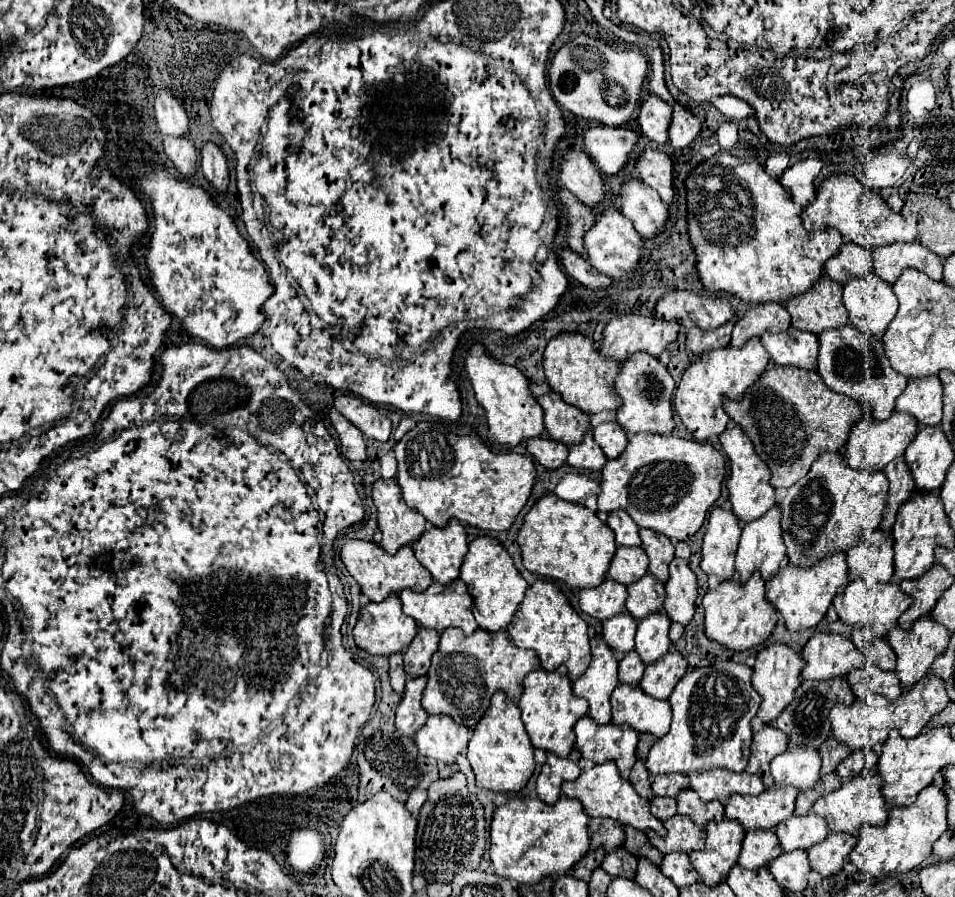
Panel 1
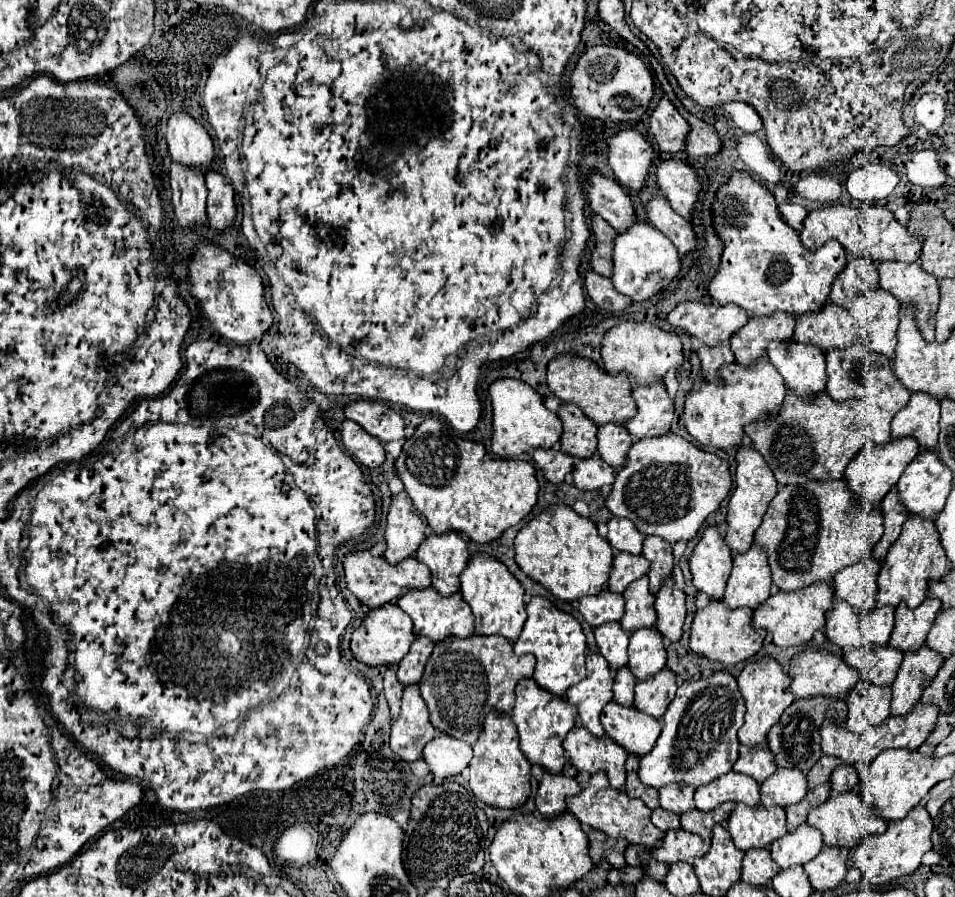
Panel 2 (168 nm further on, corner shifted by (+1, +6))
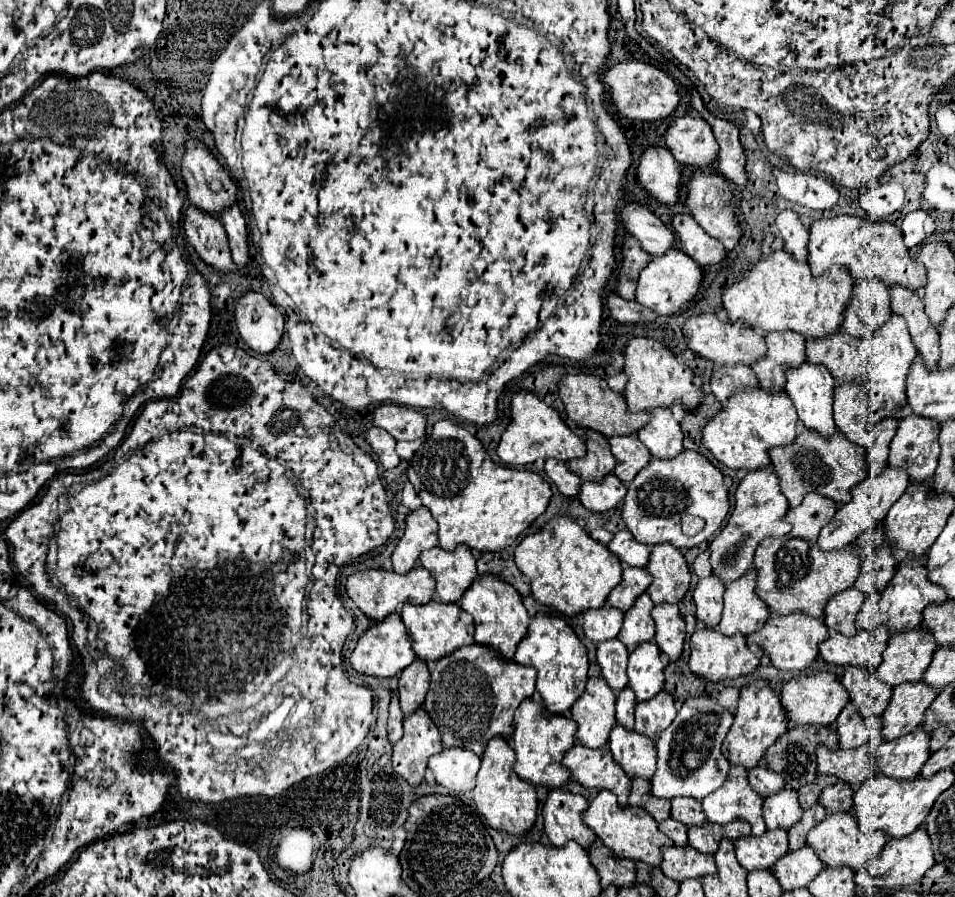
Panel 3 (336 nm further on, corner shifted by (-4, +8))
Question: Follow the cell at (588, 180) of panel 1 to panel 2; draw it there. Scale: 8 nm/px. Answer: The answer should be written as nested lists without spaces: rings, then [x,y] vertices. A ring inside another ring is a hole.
[[[600,173],[590,175],[588,201],[592,211],[606,219],[618,233],[630,229],[638,221],[630,195],[616,181],[606,179]]]

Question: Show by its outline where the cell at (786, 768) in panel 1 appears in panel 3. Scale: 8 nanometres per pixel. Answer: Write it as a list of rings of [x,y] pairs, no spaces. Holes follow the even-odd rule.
[[[783,787],[775,795],[769,795],[763,803],[763,819],[767,823],[767,829],[789,829],[793,823],[797,823],[803,815],[799,795],[791,787]]]

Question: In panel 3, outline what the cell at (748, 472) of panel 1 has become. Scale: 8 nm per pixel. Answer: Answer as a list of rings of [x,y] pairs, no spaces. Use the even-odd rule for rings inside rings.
[[[773,469],[749,471],[741,479],[741,483],[735,491],[735,507],[731,511],[731,517],[729,517],[727,525],[723,527],[723,531],[717,535],[717,539],[711,541],[711,549],[713,549],[711,567],[713,567],[713,573],[721,577],[723,583],[731,583],[731,581],[739,579],[741,573],[745,573],[747,569],[753,567],[753,553],[761,539],[781,537],[791,531],[789,523],[779,521],[785,515],[787,507],[789,507],[789,503],[779,489],[779,479]]]

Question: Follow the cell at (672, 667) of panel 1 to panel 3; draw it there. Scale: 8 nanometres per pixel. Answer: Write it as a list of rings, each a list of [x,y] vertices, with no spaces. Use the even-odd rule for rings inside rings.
[[[659,691],[653,699],[639,701],[635,705],[635,729],[643,735],[649,735],[651,739],[657,739],[657,735],[665,727],[669,727],[675,715],[677,707],[673,695],[667,691]]]

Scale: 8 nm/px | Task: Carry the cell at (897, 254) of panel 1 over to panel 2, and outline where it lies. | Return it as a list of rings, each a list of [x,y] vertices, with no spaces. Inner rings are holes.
[[[884,261],[878,265],[880,273],[880,289],[892,293],[896,299],[900,299],[902,307],[916,307],[916,325],[926,341],[934,341],[934,327],[936,327],[936,309],[938,309],[938,281],[930,273],[926,273],[920,267],[920,261],[916,263],[898,263],[898,261]]]

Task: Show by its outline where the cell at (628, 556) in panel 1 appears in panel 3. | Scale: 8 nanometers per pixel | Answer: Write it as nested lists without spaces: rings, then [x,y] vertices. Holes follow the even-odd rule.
[[[625,567],[623,569],[623,581],[611,591],[607,603],[621,609],[621,611],[627,611],[631,607],[631,603],[647,591],[651,583],[651,575],[649,575],[649,569],[647,567]]]

